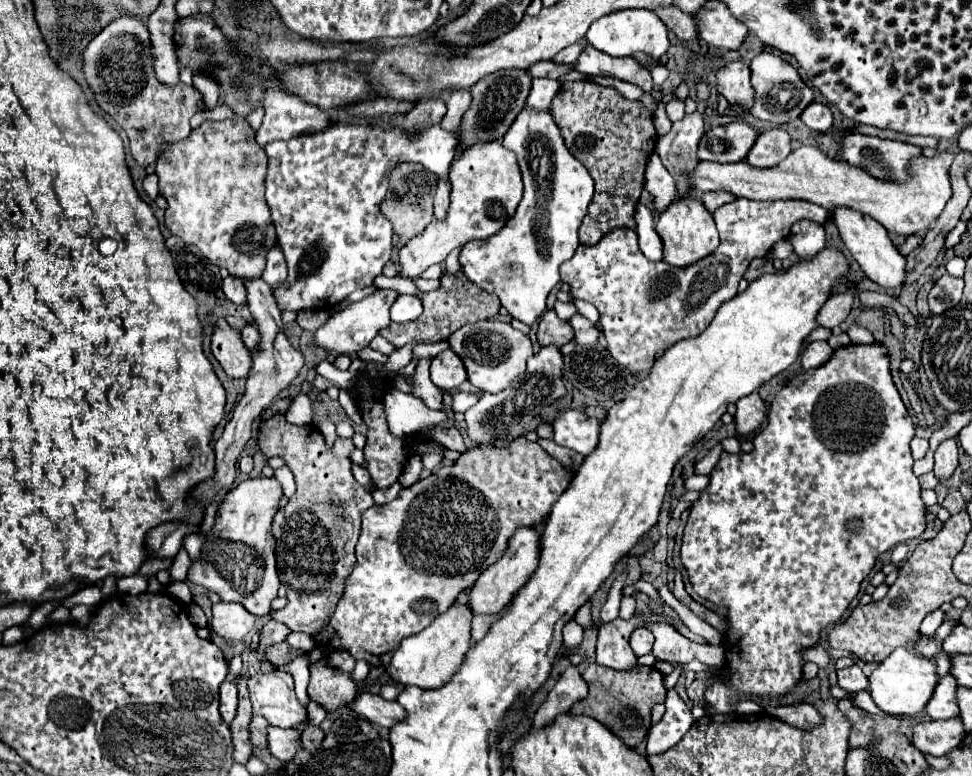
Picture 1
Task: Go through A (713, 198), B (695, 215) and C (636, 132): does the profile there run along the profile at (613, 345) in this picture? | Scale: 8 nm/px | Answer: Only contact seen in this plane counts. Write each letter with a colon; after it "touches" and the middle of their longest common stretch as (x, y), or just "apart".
A: touches (724, 204)
B: touches (703, 257)
C: touches (607, 234)

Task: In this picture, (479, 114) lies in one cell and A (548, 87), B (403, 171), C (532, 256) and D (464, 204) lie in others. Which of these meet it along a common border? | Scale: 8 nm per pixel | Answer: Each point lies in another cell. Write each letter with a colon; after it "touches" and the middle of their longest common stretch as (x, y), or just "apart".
A: touches (528, 92)
B: apart
C: touches (512, 123)
D: touches (481, 141)

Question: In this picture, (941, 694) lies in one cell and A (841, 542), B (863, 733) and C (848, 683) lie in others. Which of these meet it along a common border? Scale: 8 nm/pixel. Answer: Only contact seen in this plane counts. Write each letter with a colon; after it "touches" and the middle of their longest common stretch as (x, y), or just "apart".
A: apart
B: apart
C: apart

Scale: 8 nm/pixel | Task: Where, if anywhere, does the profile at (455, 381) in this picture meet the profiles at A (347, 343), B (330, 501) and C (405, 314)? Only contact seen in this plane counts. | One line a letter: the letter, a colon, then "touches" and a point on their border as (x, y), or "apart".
A: apart
B: apart
C: apart

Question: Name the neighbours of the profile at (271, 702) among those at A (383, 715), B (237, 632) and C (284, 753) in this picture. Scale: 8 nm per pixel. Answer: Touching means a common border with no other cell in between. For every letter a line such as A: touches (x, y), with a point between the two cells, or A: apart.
A: apart
B: apart
C: touches (281, 727)

